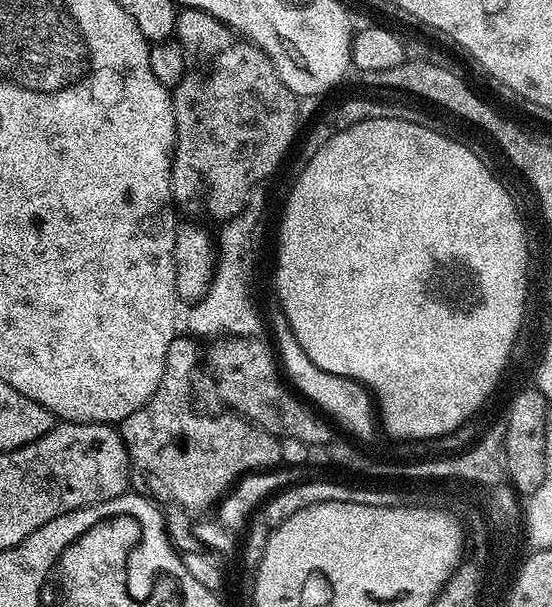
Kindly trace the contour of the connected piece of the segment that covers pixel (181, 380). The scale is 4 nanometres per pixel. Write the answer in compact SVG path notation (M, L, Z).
M174 336L171 344L167 344L163 380L159 380L159 388L155 388L151 400L124 418L119 423L119 429L129 453L132 485L144 491L164 514L165 528L174 547L178 551L188 552L202 549L203 546L193 531L197 521L225 498L227 491L242 475L280 467L282 461L281 443L276 434L269 434L232 412L224 412L218 418L208 418L205 414L193 411L189 403L189 385L193 382L193 369L197 366L197 346L191 339L181 337Z

